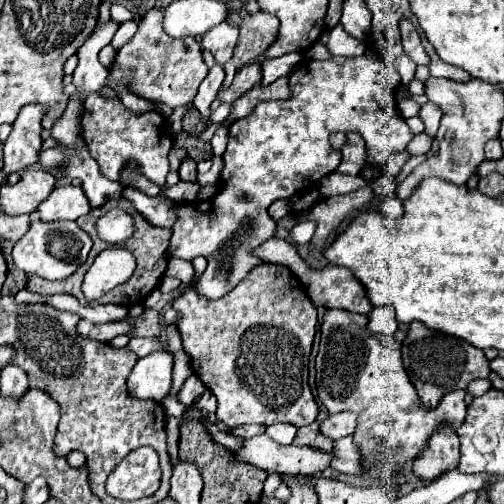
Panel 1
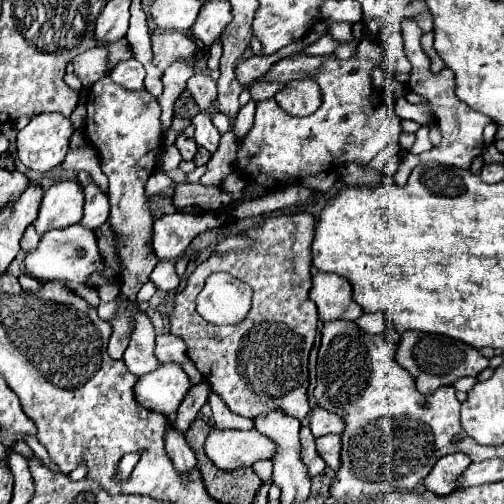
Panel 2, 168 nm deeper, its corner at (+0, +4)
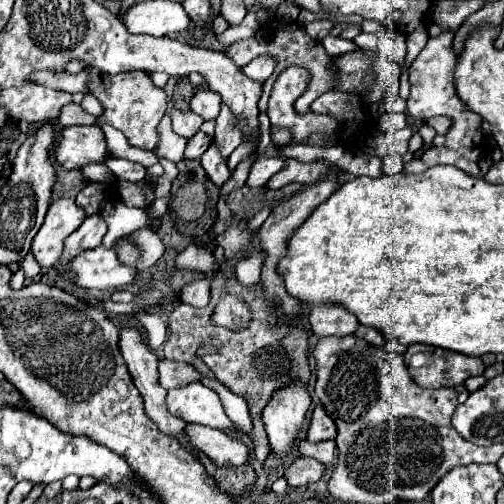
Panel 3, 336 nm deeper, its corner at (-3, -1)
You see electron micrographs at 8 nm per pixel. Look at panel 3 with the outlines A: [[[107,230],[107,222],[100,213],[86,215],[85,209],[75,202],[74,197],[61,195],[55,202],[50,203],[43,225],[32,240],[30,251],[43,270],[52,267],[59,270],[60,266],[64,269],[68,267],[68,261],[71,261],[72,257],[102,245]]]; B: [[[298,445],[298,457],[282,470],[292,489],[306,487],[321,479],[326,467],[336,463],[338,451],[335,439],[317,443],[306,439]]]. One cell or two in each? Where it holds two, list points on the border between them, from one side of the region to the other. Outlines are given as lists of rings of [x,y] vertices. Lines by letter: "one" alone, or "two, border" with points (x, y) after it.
A: two, border (86, 215), (84, 220), (64, 240), (63, 250), (54, 266)
B: two, border (299, 455), (314, 457), (325, 467)

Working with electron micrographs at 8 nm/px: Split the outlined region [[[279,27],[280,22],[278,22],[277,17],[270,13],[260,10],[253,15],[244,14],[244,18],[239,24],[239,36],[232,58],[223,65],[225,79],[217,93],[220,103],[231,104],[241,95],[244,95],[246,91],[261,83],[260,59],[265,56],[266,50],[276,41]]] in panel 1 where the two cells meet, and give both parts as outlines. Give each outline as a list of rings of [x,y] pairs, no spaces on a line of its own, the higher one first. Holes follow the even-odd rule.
[[[260,10],[253,15],[244,14],[232,58],[223,65],[225,79],[222,87],[231,85],[235,73],[243,66],[265,56],[266,50],[276,41],[279,27],[277,17],[270,13]]]
[[[255,60],[249,65],[243,66],[238,72],[235,73],[235,77],[228,87],[221,87],[218,90],[217,97],[220,99],[220,103],[232,103],[241,95],[244,95],[246,91],[249,91],[255,85],[261,83],[262,73],[260,67],[260,60]]]

